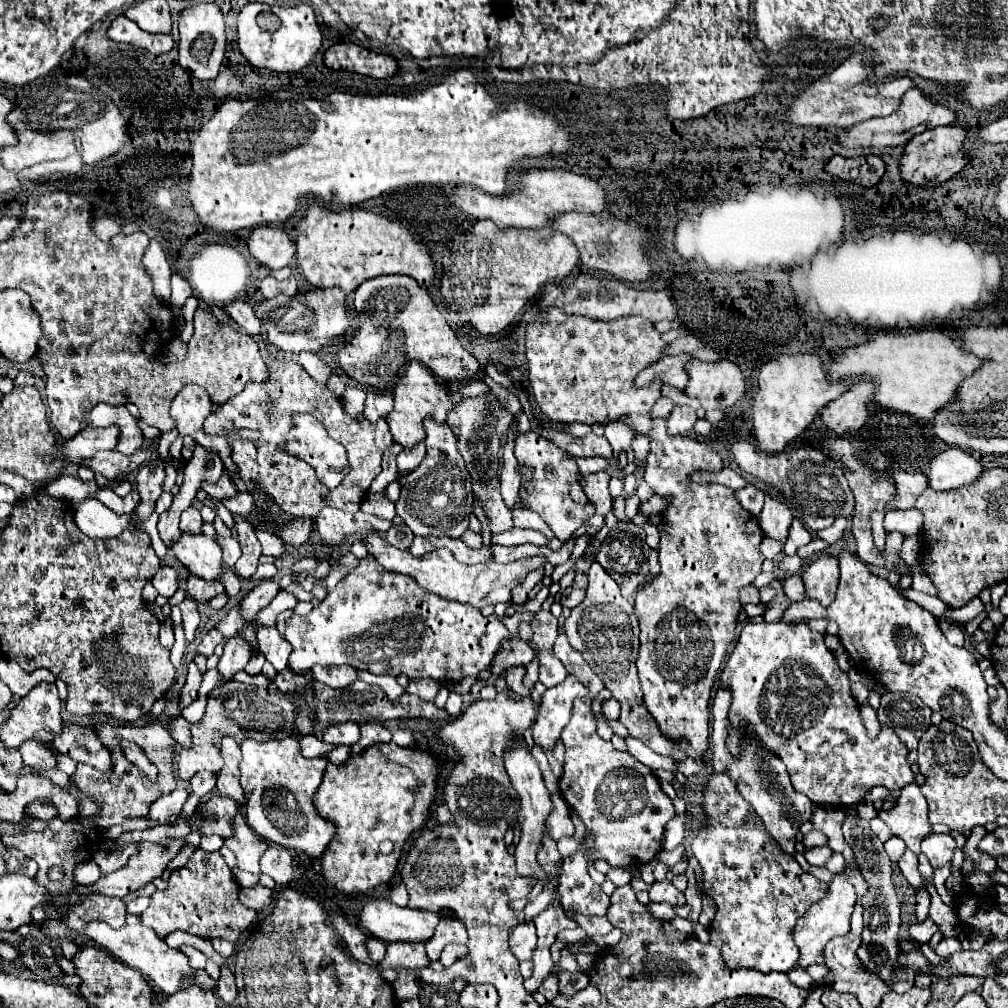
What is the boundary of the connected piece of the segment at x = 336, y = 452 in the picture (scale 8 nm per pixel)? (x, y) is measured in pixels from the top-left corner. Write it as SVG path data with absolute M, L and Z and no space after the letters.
M293 415L293 429L287 435L285 451L305 459L315 471L321 483L329 489L343 481L343 469L347 467L345 447L335 443L325 427L317 423L311 415Z

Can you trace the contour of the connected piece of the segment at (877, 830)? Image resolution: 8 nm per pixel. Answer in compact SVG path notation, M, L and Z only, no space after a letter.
M875 817L875 819L871 821L871 831L873 831L873 835L877 835L883 843L893 835L893 833L891 833L891 829L889 829L889 827L879 819L879 817Z

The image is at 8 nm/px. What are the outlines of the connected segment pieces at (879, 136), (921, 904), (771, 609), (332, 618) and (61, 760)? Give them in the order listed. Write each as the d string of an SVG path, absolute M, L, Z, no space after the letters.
M913 87L903 95L903 103L897 111L893 111L887 117L877 117L877 119L869 119L869 121L853 125L851 129L839 133L837 141L841 145L849 147L849 149L855 149L855 147L875 147L875 149L897 147L897 145L903 145L903 143L911 141L915 135L919 135L927 129L933 129L933 127L939 127L939 125L951 125L955 119L957 119L957 113L951 107L935 103L921 89Z
M925 887L917 889L917 921L925 921L929 917L929 907L931 907L931 897Z
M783 589L777 591L777 595L765 605L765 613L769 613L769 621L781 621L785 611L791 607L791 599L783 593Z
M367 555L359 565L343 577L327 597L313 607L309 615L293 615L287 621L285 639L293 651L289 655L289 667L297 673L311 669L313 665L351 665L355 669L367 669L377 675L407 675L409 679L435 679L435 681L459 681L467 675L477 675L491 669L491 661L497 649L513 639L513 633L499 621L499 617L483 615L481 609L471 603L457 603L441 599L417 585L407 575L385 571L379 567L373 555Z
M66 755L57 756L58 764L57 769L64 771L67 775L71 776L75 774L77 769L77 763Z

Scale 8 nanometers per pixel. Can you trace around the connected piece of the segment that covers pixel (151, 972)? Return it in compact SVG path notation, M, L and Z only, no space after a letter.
M93 923L85 929L85 935L91 941L95 941L99 947L107 949L121 963L125 963L125 965L133 967L135 971L139 971L145 979L149 979L157 989L161 989L167 995L173 995L173 993L181 991L183 981L191 981L193 985L201 987L203 991L215 991L217 989L217 981L205 969L191 969L189 957L185 953L181 953L179 949L167 947L165 941L161 937L157 937L151 927L147 927L143 923L123 925L121 929L111 929L105 923Z

